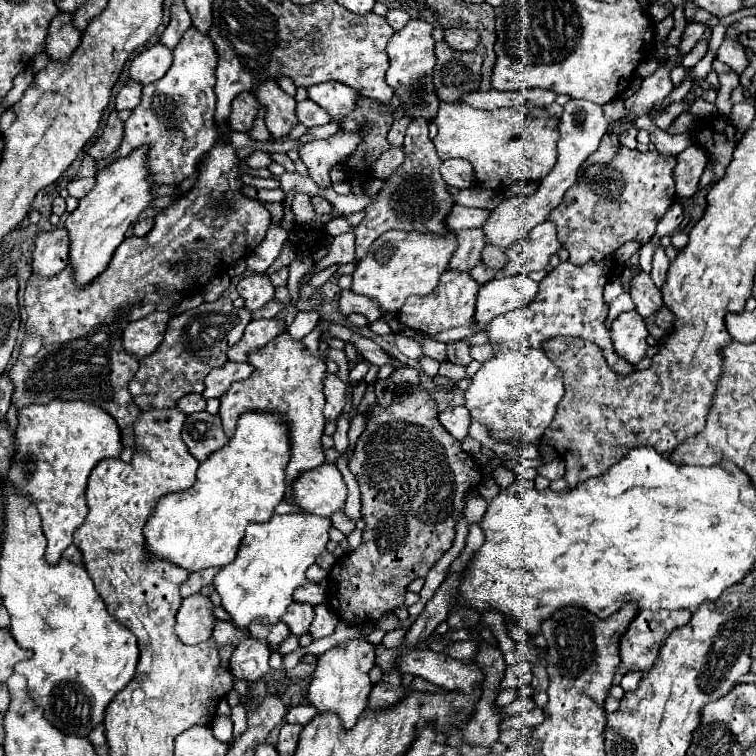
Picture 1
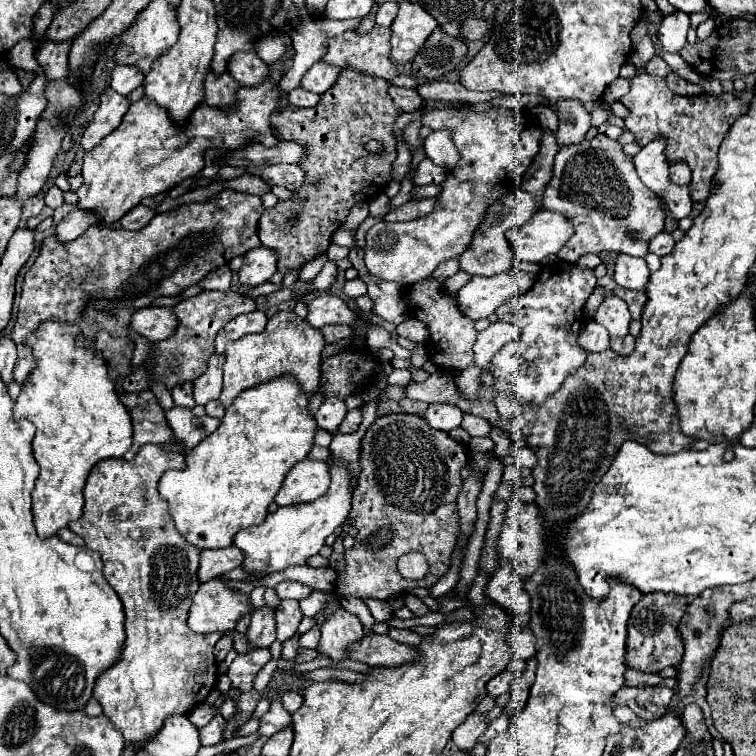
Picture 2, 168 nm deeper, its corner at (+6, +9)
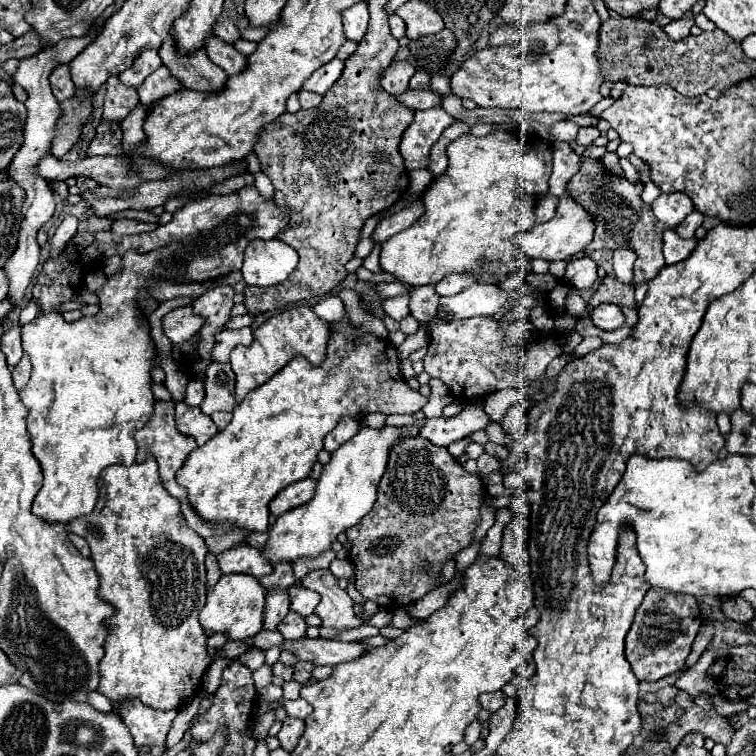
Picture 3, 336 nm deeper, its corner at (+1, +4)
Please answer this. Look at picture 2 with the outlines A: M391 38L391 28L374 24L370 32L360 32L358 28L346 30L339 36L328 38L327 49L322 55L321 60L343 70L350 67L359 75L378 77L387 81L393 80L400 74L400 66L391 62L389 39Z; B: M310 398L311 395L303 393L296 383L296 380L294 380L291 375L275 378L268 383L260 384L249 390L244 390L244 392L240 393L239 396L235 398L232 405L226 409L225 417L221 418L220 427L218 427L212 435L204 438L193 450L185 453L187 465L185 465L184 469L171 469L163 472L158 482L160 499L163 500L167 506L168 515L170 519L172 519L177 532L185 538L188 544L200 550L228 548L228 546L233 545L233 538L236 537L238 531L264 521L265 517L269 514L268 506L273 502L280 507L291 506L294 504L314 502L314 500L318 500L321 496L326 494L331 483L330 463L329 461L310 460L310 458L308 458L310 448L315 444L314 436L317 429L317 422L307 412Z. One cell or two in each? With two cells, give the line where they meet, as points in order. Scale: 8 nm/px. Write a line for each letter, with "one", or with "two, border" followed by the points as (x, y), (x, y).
A: one
B: two, border (307, 457), (298, 461), (285, 474), (273, 501)

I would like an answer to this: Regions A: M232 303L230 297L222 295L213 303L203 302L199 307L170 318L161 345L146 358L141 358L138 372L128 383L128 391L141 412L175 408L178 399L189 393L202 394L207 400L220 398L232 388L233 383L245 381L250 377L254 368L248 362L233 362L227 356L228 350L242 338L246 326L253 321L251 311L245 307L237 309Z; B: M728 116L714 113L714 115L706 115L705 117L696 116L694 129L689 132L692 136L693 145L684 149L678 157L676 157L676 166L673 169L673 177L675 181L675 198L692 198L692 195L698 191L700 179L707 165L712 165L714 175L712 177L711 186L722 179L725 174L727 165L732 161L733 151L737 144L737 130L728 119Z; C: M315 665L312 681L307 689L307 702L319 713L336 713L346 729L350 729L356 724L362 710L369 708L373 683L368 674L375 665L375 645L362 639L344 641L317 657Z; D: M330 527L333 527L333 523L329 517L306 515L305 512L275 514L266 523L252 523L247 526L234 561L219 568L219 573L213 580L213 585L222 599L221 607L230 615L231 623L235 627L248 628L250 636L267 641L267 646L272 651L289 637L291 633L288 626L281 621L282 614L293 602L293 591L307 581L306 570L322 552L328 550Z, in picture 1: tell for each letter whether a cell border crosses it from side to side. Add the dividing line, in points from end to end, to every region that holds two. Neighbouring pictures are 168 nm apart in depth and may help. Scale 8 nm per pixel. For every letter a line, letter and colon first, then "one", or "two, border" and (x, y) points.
A: two, border (228, 361), (215, 367), (205, 377), (202, 393)
B: two, border (693, 144), (699, 144), (703, 148), (707, 157), (707, 164)
C: one
D: two, border (280, 620), (274, 624), (254, 622), (248, 628)

